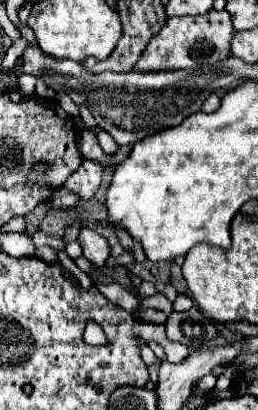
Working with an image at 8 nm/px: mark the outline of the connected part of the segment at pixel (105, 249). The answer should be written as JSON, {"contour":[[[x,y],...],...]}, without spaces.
{"contour":[[[81,229],[79,233],[79,243],[83,247],[83,255],[101,271],[105,273],[105,263],[111,257],[111,247],[107,243],[105,237],[101,237],[99,233],[91,231],[91,229]]]}

